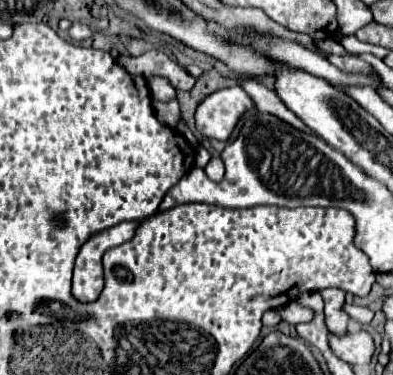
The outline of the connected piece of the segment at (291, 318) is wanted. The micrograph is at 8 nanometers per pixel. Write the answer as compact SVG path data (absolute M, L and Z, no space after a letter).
M297 300L291 302L291 306L287 306L287 308L279 308L279 314L281 314L281 318L287 320L289 324L303 324L303 322L313 320L313 316L315 316L311 308L301 306Z

